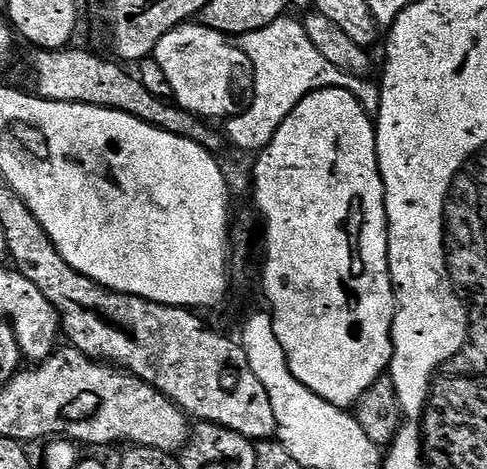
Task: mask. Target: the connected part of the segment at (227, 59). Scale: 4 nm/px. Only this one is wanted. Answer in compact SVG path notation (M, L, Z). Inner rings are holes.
M184 23L172 27L163 36L161 43L157 43L153 59L161 63L161 68L165 70L165 75L169 78L169 84L173 86L175 104L188 109L197 117L204 119L238 117L244 109L249 107L255 94L255 72L249 55L245 55L245 51L227 34L213 31L202 23Z

